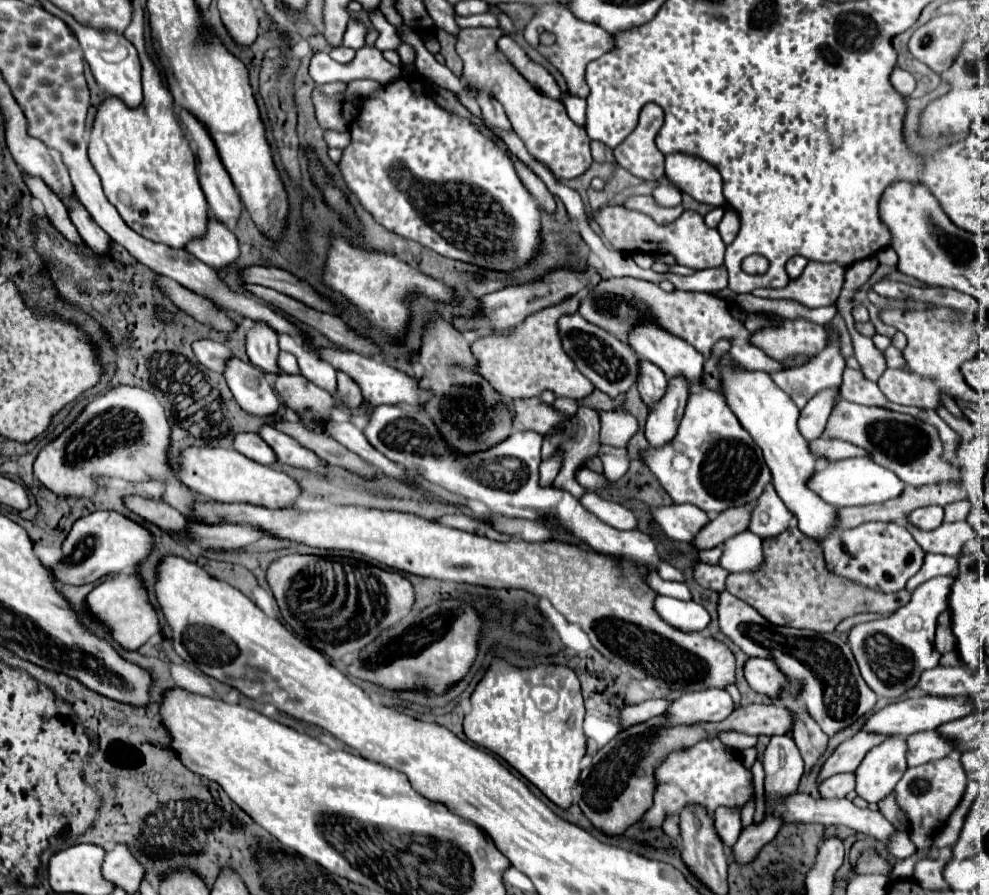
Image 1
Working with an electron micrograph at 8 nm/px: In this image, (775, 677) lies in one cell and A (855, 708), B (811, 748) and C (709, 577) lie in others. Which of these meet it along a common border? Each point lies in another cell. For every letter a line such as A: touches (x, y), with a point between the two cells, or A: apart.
A: touches (781, 671)
B: touches (788, 694)
C: apart

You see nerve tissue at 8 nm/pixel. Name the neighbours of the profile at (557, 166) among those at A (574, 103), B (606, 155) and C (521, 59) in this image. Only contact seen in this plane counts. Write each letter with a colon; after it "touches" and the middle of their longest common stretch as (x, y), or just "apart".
A: touches (569, 116)
B: touches (590, 150)
C: touches (521, 73)

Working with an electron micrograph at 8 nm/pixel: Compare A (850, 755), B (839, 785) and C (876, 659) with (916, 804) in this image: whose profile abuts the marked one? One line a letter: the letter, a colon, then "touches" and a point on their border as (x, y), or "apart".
A: apart
B: apart
C: apart

